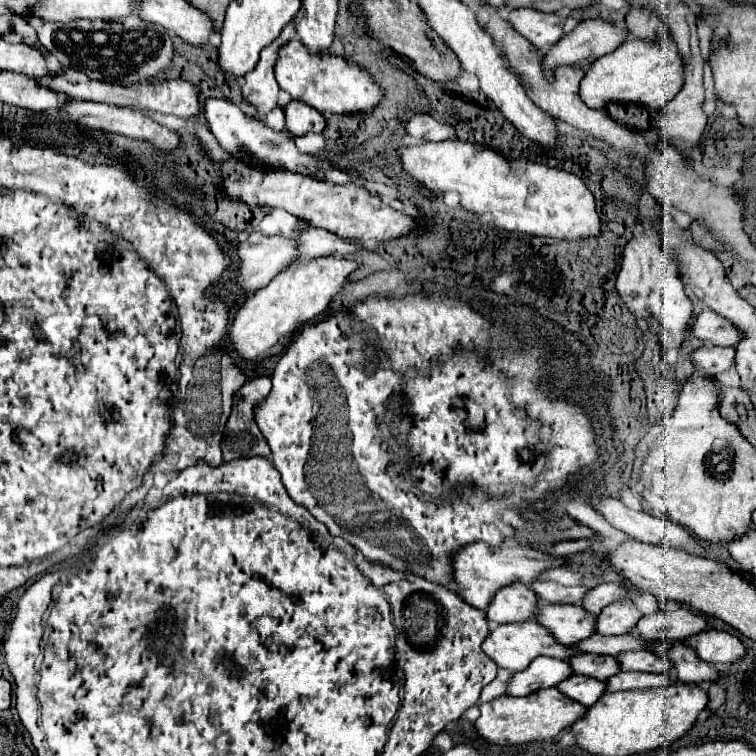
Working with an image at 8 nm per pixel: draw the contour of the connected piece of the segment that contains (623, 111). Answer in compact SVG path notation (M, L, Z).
M606 106L606 112L620 124L636 128L640 132L650 128L650 112L642 106Z

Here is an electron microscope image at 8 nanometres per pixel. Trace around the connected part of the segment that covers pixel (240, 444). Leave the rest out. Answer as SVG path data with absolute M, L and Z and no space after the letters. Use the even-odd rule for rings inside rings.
M258 376L258 378L252 378L248 380L240 390L238 394L234 394L234 406L232 406L232 414L226 422L226 434L222 438L222 456L224 456L224 462L230 462L230 460L236 460L236 458L248 458L248 456L270 456L270 448L268 448L268 442L266 438L262 436L262 432L258 430L256 422L254 422L254 406L264 400L268 396L268 392L272 390L272 382L268 376Z

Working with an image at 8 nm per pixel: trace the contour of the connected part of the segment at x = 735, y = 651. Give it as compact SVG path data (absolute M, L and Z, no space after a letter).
M706 630L684 642L710 664L734 664L746 656L746 646L734 634L722 630Z

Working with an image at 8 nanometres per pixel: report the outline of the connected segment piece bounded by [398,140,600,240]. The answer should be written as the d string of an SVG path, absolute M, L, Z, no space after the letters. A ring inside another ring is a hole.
M462 140L428 142L398 150L404 170L434 194L458 192L462 206L474 214L492 214L498 228L556 240L600 236L600 216L592 192L580 176L518 158L510 162L500 152Z

